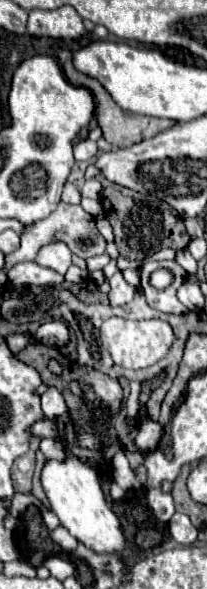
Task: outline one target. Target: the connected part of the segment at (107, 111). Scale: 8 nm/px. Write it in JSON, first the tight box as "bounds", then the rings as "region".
{"bounds":[55,50,175,148],"region":[[[55,50],[55,56],[57,56],[59,64],[65,68],[65,76],[67,76],[67,80],[69,80],[71,84],[75,84],[75,86],[85,86],[85,88],[89,88],[89,90],[93,92],[95,102],[97,102],[97,122],[99,122],[99,126],[103,128],[103,138],[105,138],[107,142],[111,142],[113,146],[129,148],[129,146],[133,146],[133,144],[137,144],[137,142],[141,142],[141,140],[145,140],[145,138],[157,136],[159,132],[163,132],[163,130],[167,130],[167,128],[171,128],[171,126],[175,124],[175,122],[171,122],[171,120],[161,120],[161,118],[151,118],[151,116],[141,116],[141,114],[133,114],[133,112],[121,110],[121,108],[113,102],[113,98],[109,98],[109,92],[101,86],[101,82],[97,82],[95,78],[89,78],[87,74],[81,74],[79,70],[75,70],[75,66],[73,66],[73,52],[71,52],[71,50]]]}

